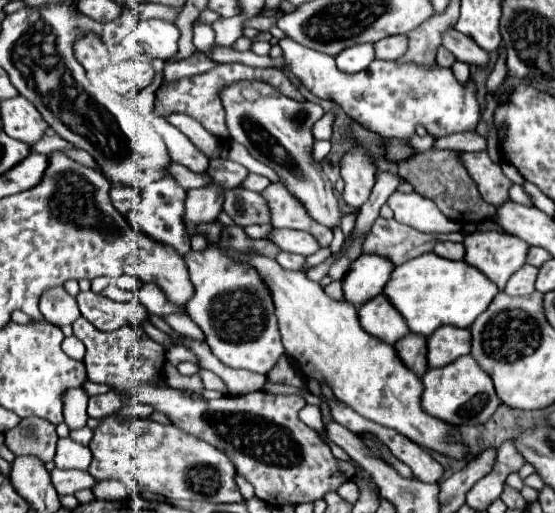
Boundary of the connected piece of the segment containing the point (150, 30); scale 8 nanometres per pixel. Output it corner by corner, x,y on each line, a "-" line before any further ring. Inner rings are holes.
146,19
138,23
136,39
148,57
160,57
166,61
178,53
176,41
180,39
180,31
172,21

